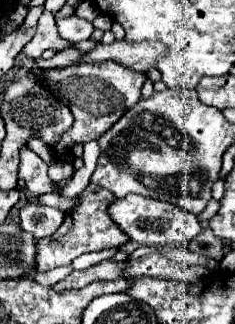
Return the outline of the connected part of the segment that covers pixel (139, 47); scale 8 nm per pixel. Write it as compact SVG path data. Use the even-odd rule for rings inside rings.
M113 41L111 45L95 45L91 51L83 53L79 63L101 63L101 61L115 61L127 69L141 71L155 67L157 55L161 55L165 47L161 43L125 43Z

